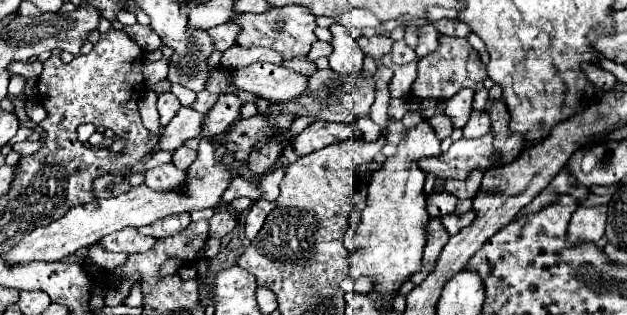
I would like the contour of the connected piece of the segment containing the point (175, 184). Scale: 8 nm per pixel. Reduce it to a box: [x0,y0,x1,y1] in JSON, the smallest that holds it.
[144,163,186,191]

